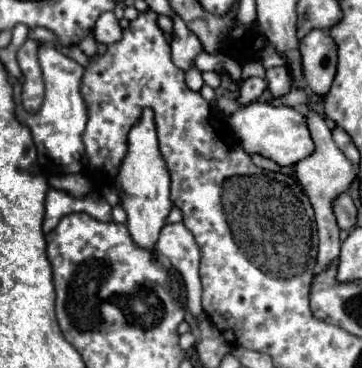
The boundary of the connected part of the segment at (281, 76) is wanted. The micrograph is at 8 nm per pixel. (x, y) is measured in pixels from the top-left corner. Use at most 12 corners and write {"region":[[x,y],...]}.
{"region":[[290,64],[268,68],[268,90],[274,98],[294,86]]}

